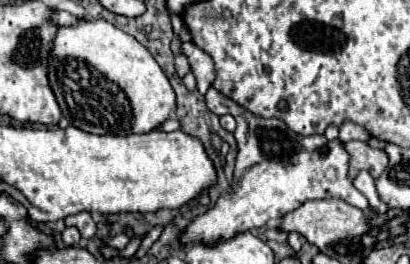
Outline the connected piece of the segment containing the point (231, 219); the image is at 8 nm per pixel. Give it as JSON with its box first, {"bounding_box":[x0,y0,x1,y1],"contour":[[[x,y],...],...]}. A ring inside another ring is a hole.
{"bounding_box":[183,88,369,244],"contour":[[[209,88],[209,92],[205,94],[205,102],[215,114],[231,114],[237,120],[235,140],[239,146],[239,154],[231,188],[219,196],[213,208],[197,216],[187,226],[183,242],[215,244],[219,238],[231,238],[239,232],[261,228],[267,224],[267,220],[289,214],[291,210],[313,198],[341,198],[357,208],[369,206],[367,198],[351,184],[351,178],[347,174],[349,154],[347,150],[343,150],[341,140],[327,140],[323,134],[295,134],[285,124],[279,124],[277,118],[267,120],[255,116],[215,88]],[[329,168],[335,170],[335,180],[329,180],[325,176]]]}

